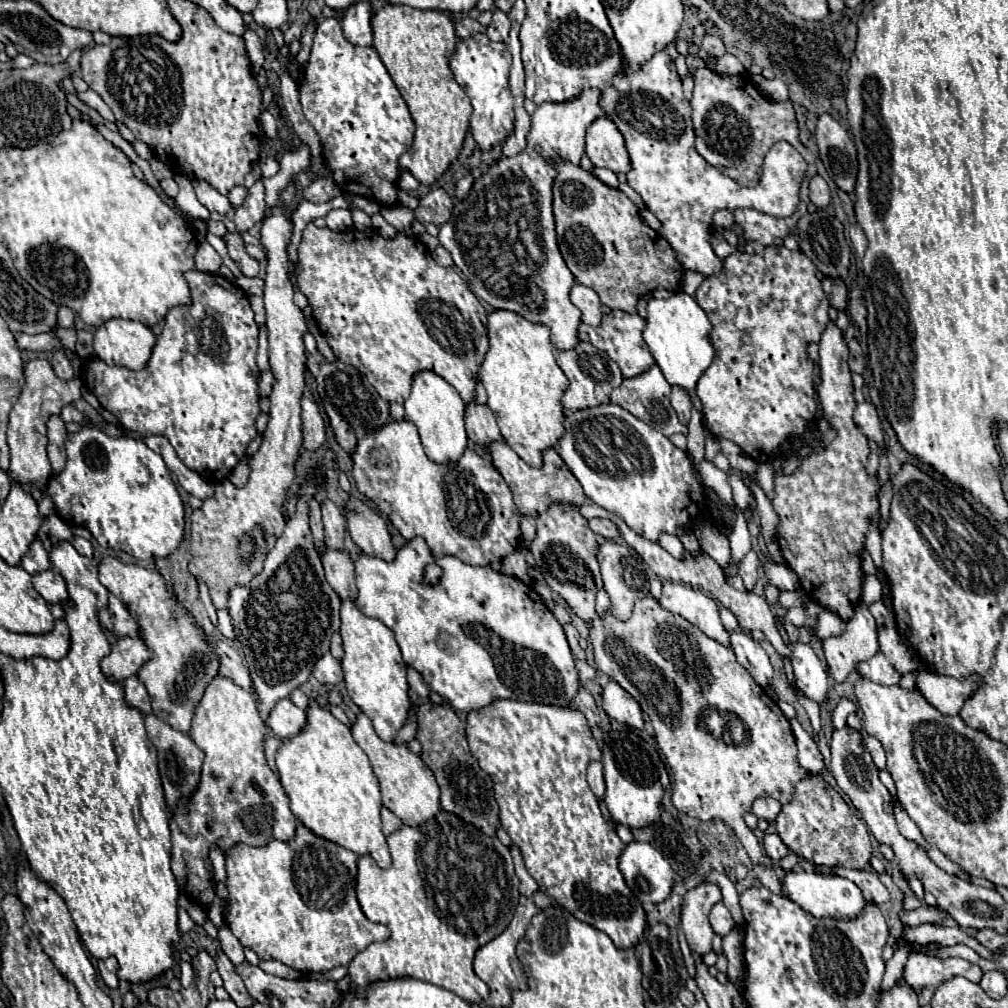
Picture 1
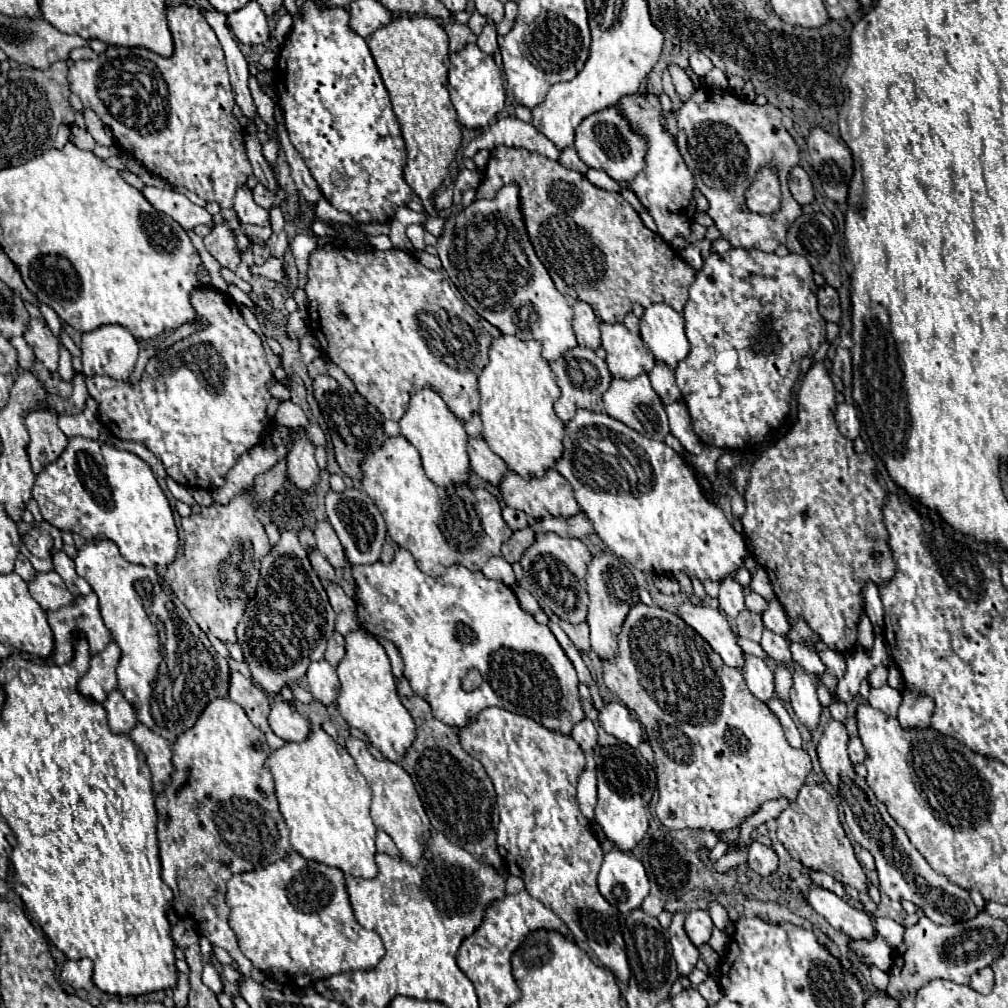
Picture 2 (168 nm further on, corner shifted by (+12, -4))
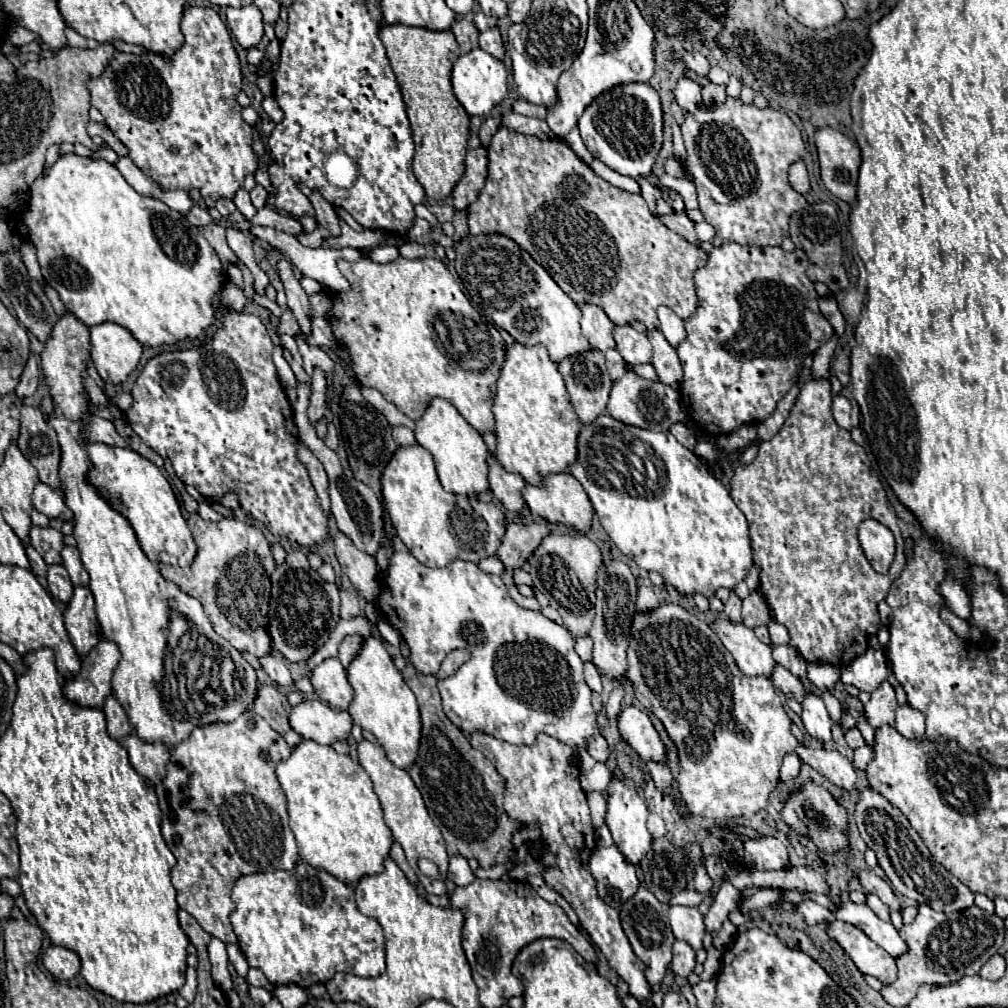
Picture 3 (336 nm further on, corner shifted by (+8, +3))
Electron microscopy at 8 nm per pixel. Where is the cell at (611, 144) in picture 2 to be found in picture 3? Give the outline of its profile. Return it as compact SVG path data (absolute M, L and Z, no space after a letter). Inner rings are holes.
M630 82L602 92L580 116L578 128L590 154L630 178L648 178L662 148L662 104L646 82Z

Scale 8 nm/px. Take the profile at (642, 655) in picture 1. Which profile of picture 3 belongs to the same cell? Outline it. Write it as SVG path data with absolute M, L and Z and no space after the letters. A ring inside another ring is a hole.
M662 604L652 612L634 616L626 680L634 686L636 698L664 722L670 738L676 742L682 766L678 776L680 794L688 804L688 810L698 816L716 820L726 820L732 816L750 818L762 810L768 802L768 794L778 784L782 758L790 752L800 754L802 762L824 774L838 788L846 792L856 790L858 778L852 762L836 750L812 750L800 746L800 742L790 732L790 718L784 712L772 682L760 676L744 676L714 630L696 616L690 616L678 604Z

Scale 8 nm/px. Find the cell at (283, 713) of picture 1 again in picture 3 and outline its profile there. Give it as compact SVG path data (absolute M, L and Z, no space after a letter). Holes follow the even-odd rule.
M304 700L292 708L290 726L306 740L334 744L350 736L352 716L344 710L334 710L320 700Z

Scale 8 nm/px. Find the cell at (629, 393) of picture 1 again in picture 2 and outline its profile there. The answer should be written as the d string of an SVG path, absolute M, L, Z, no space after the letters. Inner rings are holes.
M646 373L626 381L626 379L612 379L608 391L604 393L604 407L606 407L606 413L622 423L626 423L628 427L636 429L640 435L648 437L648 439L658 439L658 441L664 441L664 437L670 433L668 429L668 417L666 417L666 411L660 403L660 397L654 393L652 385L650 385L650 379Z

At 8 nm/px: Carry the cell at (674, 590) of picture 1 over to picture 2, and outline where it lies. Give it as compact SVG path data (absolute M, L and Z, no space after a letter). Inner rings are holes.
M684 601L678 605L676 613L722 657L728 667L738 669L742 665L742 649L736 645L734 633L718 609Z

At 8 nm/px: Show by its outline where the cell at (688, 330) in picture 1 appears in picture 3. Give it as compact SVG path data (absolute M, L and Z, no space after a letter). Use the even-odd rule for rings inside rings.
M660 306L658 308L658 318L660 318L660 330L666 336L666 340L676 348L684 338L686 338L686 330L684 330L684 320L680 316L676 316L670 308Z

